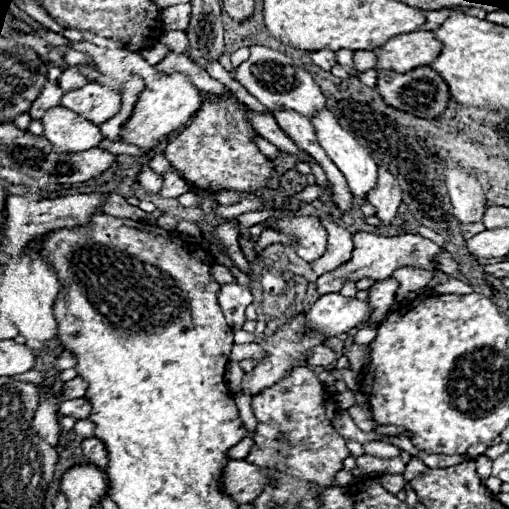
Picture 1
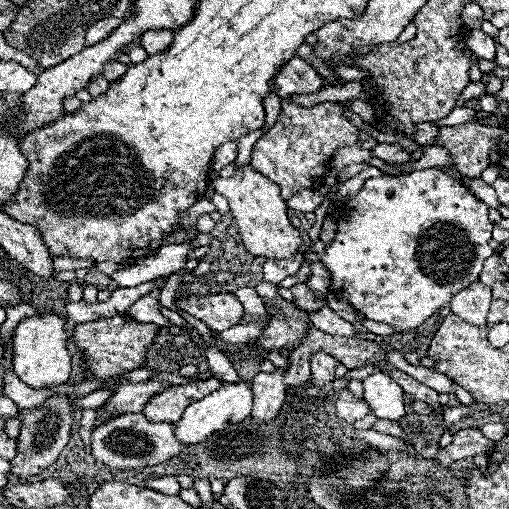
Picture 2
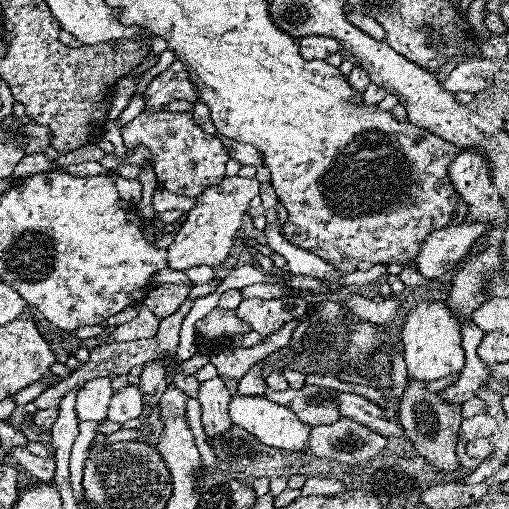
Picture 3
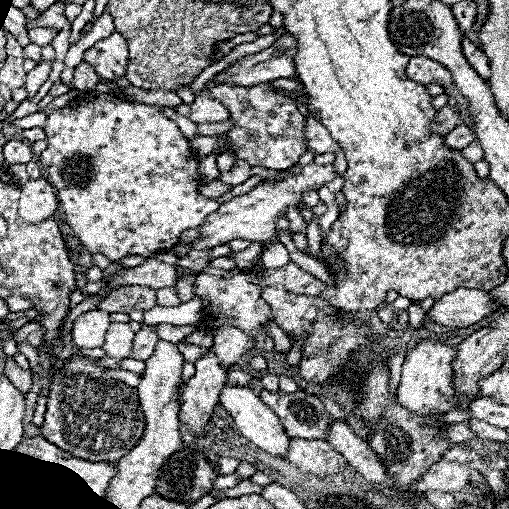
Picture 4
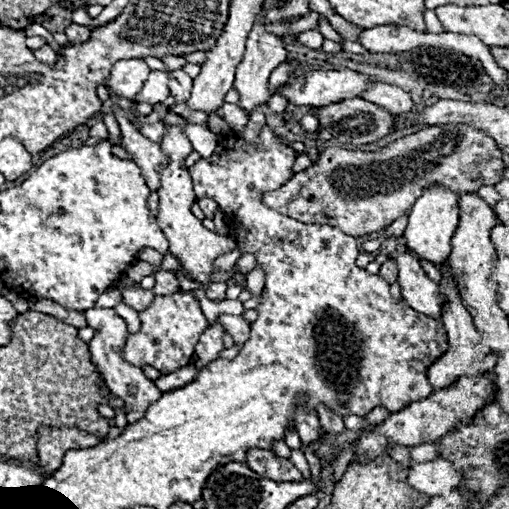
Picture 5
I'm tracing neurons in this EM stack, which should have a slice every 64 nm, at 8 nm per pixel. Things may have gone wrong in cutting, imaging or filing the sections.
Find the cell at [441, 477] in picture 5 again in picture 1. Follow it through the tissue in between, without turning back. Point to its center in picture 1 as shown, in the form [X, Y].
[8, 359]

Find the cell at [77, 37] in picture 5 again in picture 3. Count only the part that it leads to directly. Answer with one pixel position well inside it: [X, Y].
[44, 419]

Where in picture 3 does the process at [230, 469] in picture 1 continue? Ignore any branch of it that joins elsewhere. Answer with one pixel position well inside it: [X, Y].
[175, 83]

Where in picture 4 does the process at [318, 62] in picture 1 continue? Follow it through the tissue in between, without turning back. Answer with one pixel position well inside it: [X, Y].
[283, 499]

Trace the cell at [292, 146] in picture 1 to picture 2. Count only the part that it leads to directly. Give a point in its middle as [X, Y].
[131, 397]

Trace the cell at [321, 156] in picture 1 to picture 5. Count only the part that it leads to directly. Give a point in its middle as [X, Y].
[357, 121]

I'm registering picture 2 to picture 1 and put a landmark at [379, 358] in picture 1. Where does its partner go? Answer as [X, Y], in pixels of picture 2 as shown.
[344, 237]

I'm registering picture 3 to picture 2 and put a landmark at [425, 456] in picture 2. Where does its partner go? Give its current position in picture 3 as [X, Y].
[52, 459]

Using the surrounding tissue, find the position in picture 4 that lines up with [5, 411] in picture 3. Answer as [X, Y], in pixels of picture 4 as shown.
[3, 309]

